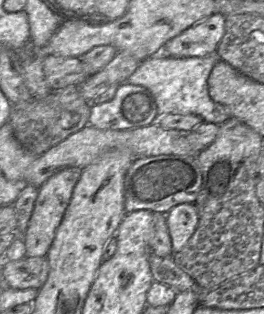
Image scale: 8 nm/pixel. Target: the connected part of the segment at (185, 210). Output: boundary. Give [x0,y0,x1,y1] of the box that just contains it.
[166,203,199,253]

